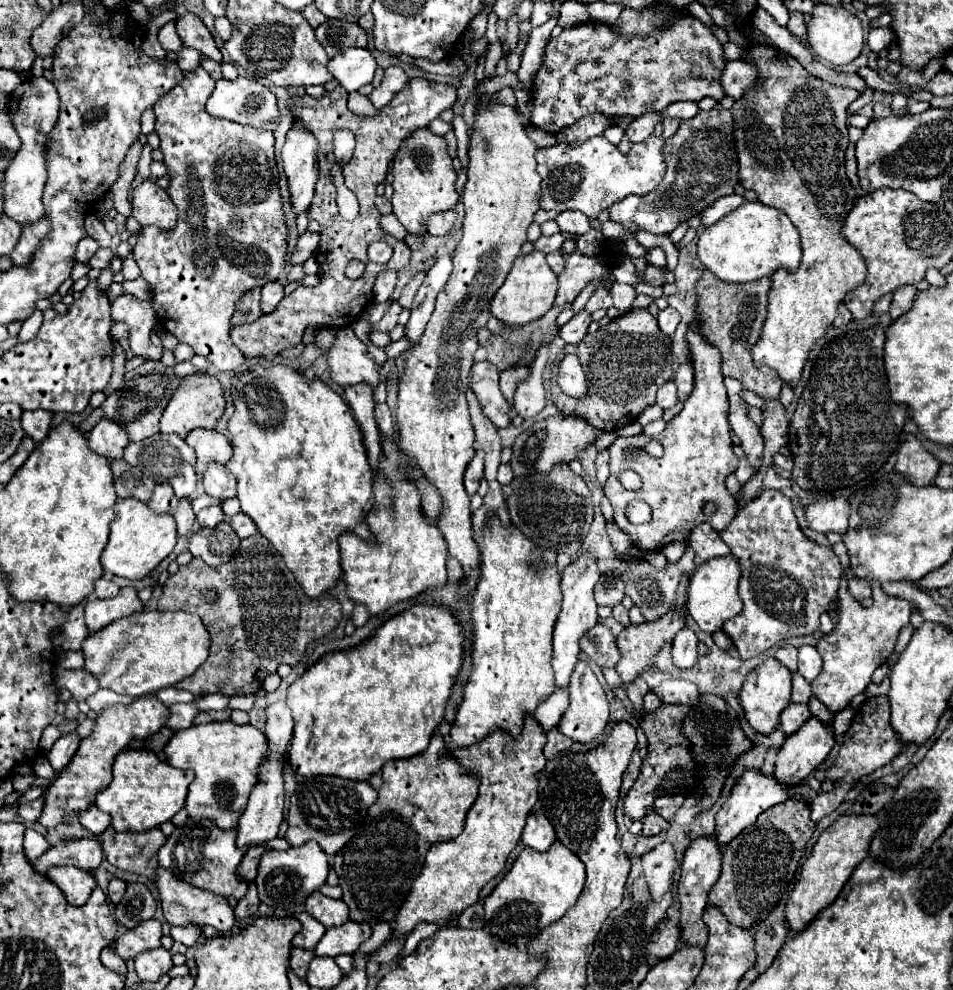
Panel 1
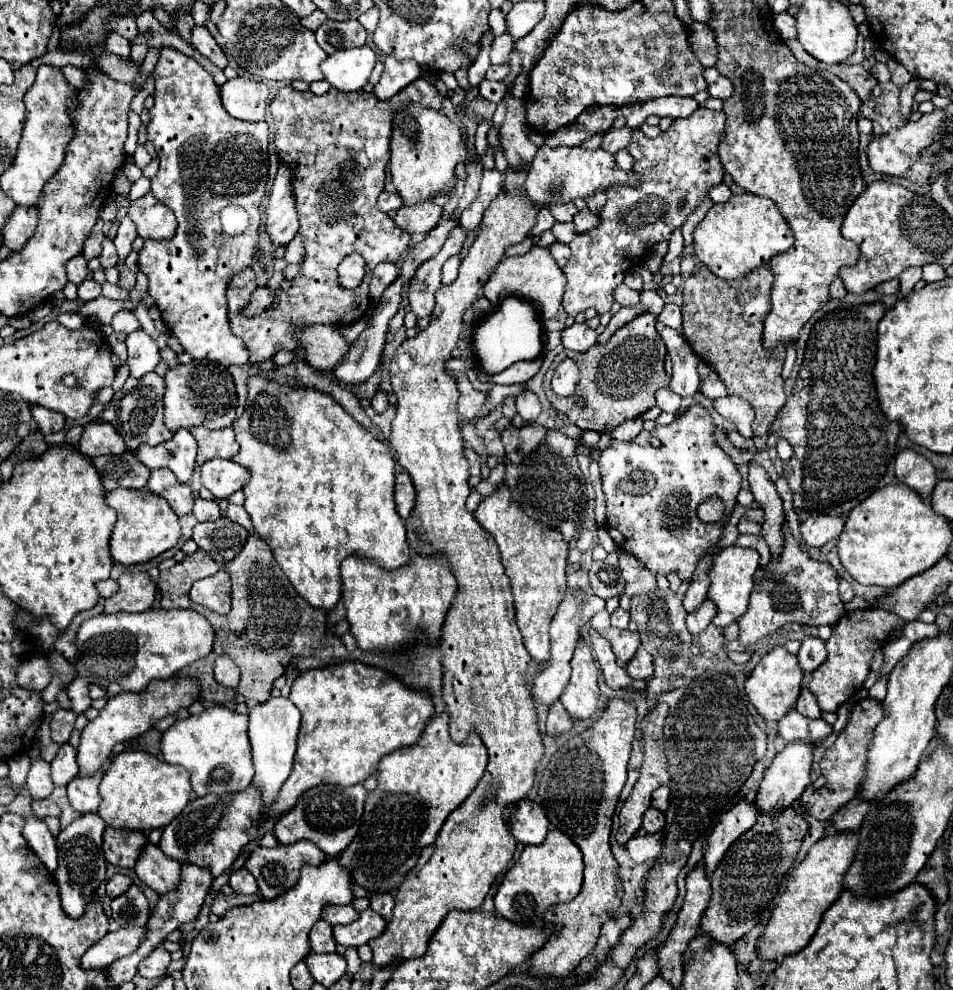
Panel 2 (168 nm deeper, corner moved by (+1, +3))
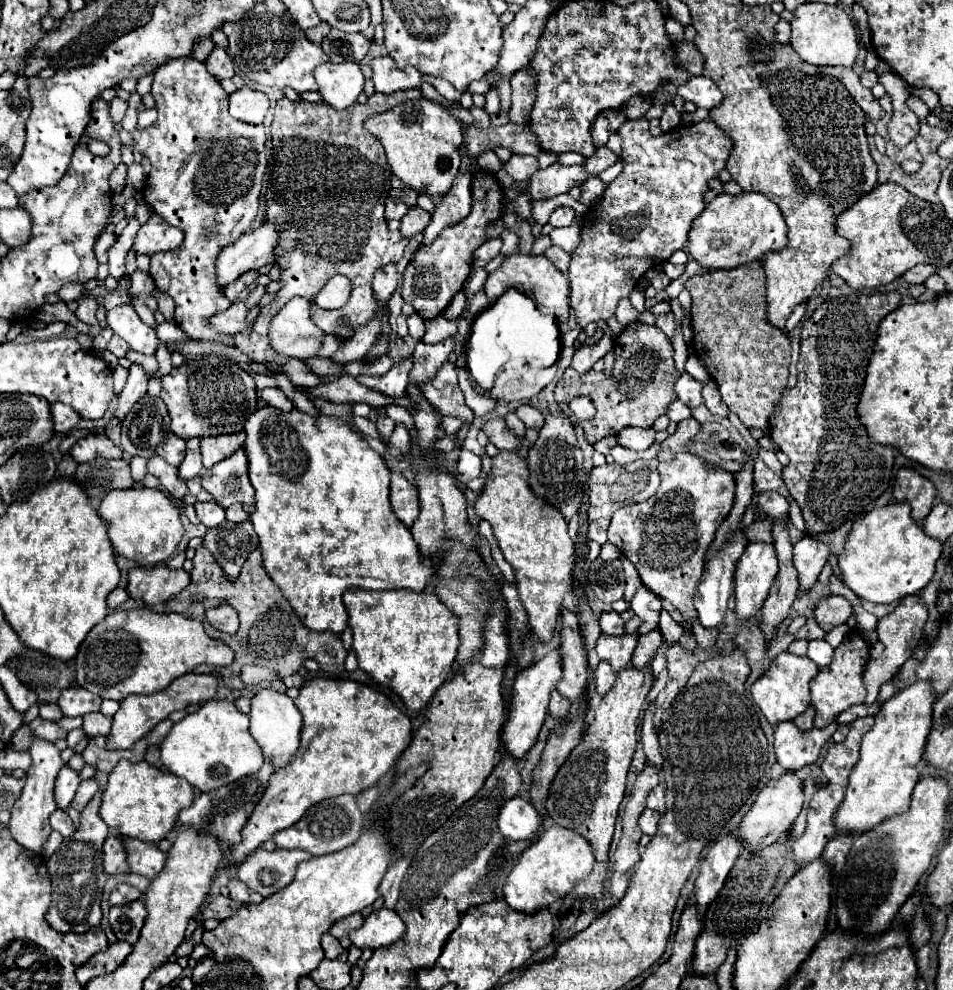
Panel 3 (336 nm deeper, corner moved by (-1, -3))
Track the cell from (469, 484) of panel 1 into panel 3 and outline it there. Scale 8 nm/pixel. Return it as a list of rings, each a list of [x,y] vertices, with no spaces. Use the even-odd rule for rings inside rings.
[[[462,449],[460,451],[460,459],[458,459],[458,465],[456,465],[456,477],[458,481],[462,483],[468,483],[470,479],[476,479],[482,471],[482,463],[480,463],[480,457],[474,455],[472,451],[466,451]]]

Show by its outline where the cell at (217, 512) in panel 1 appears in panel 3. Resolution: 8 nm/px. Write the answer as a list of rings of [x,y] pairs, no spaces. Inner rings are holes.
[[[208,501],[208,503],[196,503],[194,505],[196,507],[196,515],[198,515],[198,519],[206,525],[206,527],[216,527],[216,525],[220,525],[226,517],[224,517],[224,509],[218,505],[218,503],[214,503],[214,501]]]

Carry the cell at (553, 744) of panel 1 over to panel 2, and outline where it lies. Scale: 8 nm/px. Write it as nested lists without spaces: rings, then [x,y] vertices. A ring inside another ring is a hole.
[[[556,701],[550,711],[548,711],[548,721],[546,721],[546,735],[550,737],[558,737],[564,733],[570,733],[572,729],[572,719],[568,717],[568,713],[562,709],[562,703]]]

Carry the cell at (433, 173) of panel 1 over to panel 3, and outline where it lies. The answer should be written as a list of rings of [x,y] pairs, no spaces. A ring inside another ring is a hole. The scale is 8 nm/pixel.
[[[424,97],[412,99],[386,113],[368,117],[364,129],[380,139],[392,173],[408,187],[430,195],[444,195],[452,187],[452,179],[460,169],[462,125],[446,107]]]

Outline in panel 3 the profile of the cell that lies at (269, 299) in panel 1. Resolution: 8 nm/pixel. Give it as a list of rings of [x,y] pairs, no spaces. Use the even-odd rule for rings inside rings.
[[[232,303],[226,311],[220,311],[210,317],[210,327],[216,333],[238,335],[246,327],[246,315],[248,315],[248,309],[244,303]]]

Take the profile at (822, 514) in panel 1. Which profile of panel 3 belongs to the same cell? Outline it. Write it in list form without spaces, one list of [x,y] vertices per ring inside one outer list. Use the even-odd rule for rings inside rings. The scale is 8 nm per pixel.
[[[802,537],[798,543],[794,543],[794,567],[798,571],[800,591],[808,593],[814,587],[828,555],[830,547],[818,537]]]

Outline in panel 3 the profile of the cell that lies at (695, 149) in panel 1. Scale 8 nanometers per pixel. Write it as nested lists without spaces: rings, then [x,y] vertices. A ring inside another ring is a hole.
[[[642,117],[636,121],[624,121],[618,135],[622,137],[624,171],[606,187],[598,205],[588,209],[588,213],[582,217],[582,241],[572,253],[568,269],[572,289],[570,305],[576,313],[578,325],[582,327],[612,317],[618,301],[632,293],[648,269],[668,261],[674,251],[682,249],[684,241],[688,239],[692,219],[704,209],[704,191],[708,189],[708,181],[718,177],[718,171],[726,167],[732,149],[730,139],[710,119],[694,125],[682,125],[660,137],[652,137],[646,119]]]

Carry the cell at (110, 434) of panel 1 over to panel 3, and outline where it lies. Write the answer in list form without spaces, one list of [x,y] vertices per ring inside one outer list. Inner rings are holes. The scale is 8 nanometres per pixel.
[[[86,435],[72,445],[70,455],[76,463],[84,463],[92,459],[120,459],[122,451],[106,435]]]

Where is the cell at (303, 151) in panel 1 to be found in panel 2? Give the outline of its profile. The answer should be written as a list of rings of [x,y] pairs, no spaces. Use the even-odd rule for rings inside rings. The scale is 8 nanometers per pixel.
[[[280,163],[266,211],[266,231],[274,245],[288,245],[298,231],[298,211],[292,179],[292,167],[288,163]]]

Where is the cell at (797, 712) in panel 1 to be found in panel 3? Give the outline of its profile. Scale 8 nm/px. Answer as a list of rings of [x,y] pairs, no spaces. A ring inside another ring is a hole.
[[[792,721],[778,723],[774,731],[774,753],[776,761],[784,771],[798,771],[806,765],[816,763],[822,745],[832,737],[838,723],[832,721],[828,727],[814,727],[800,731]]]

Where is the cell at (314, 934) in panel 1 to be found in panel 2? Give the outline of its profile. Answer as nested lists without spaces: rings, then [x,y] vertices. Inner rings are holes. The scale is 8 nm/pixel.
[[[318,919],[310,931],[310,951],[312,953],[334,953],[336,943],[332,939],[332,925],[324,919]]]

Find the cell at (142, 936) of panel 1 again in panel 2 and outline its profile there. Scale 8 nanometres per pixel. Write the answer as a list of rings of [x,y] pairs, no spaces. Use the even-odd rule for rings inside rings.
[[[126,927],[126,929],[118,929],[114,933],[106,933],[82,957],[82,967],[84,969],[106,967],[120,957],[132,955],[140,947],[140,943],[144,939],[144,933],[146,933],[144,927]]]

